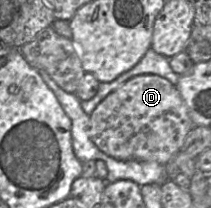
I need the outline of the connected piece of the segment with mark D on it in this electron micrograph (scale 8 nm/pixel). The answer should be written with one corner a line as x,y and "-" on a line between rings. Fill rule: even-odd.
142,74
127,80
95,107
90,115
89,137
115,159
165,165
178,153
194,126
175,85
159,75

